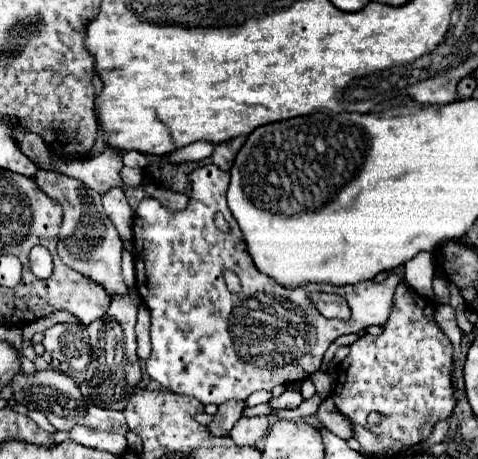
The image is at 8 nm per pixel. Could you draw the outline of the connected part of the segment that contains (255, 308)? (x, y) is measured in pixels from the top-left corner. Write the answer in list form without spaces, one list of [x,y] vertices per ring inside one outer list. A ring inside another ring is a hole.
[[[209,164],[209,166],[203,166],[203,168],[193,170],[193,172],[189,174],[189,182],[191,182],[191,186],[193,186],[193,194],[189,196],[189,204],[187,204],[185,210],[171,214],[171,212],[165,212],[165,208],[163,208],[155,198],[143,198],[143,200],[139,202],[137,212],[135,212],[135,218],[133,218],[133,244],[135,244],[133,256],[135,256],[137,292],[139,292],[141,300],[143,300],[143,304],[149,306],[149,312],[151,312],[151,344],[153,344],[153,350],[151,350],[151,356],[149,356],[149,360],[147,360],[147,374],[149,374],[155,382],[159,382],[163,388],[167,388],[167,390],[171,390],[171,392],[175,392],[175,394],[193,396],[193,398],[197,398],[201,404],[211,404],[211,402],[213,402],[213,404],[223,404],[223,402],[227,402],[227,400],[247,400],[247,398],[249,398],[253,392],[257,392],[257,390],[273,390],[275,386],[283,386],[283,384],[291,384],[291,382],[301,382],[301,380],[309,378],[313,372],[319,370],[319,366],[321,366],[321,362],[323,362],[323,356],[325,356],[329,344],[331,344],[335,338],[339,338],[339,336],[343,336],[343,334],[359,334],[359,332],[363,332],[363,330],[369,328],[369,326],[375,326],[375,324],[377,324],[377,326],[383,326],[383,324],[387,322],[387,316],[391,314],[391,306],[393,306],[393,298],[395,298],[395,288],[397,288],[397,286],[401,284],[401,280],[403,280],[401,274],[391,272],[383,282],[367,280],[367,282],[361,282],[359,288],[357,288],[357,284],[355,284],[355,286],[303,284],[303,286],[299,286],[299,288],[295,288],[295,290],[291,290],[291,288],[281,288],[275,280],[267,278],[265,274],[261,274],[261,272],[253,266],[253,262],[251,262],[251,258],[249,258],[249,254],[247,254],[247,250],[245,250],[245,242],[243,242],[241,230],[237,228],[237,222],[235,222],[235,218],[231,216],[231,212],[229,212],[229,208],[227,208],[227,202],[225,202],[225,192],[227,192],[227,186],[229,186],[229,172],[223,172],[223,170],[219,170],[219,168],[215,168],[215,166]],[[215,212],[223,212],[223,216],[225,216],[227,222],[231,224],[231,226],[229,226],[229,232],[217,230],[217,226],[215,226],[215,222],[213,222]],[[225,270],[231,270],[231,272],[235,272],[235,274],[239,276],[239,280],[241,280],[241,292],[239,292],[239,294],[233,294],[233,292],[227,290],[225,280],[223,280],[223,272],[225,272]],[[311,292],[333,292],[333,294],[343,296],[343,298],[349,302],[349,308],[351,308],[351,318],[349,318],[349,322],[343,322],[343,320],[327,320],[327,318],[323,318],[323,316],[317,312],[317,308],[313,306],[313,302],[309,300],[309,294],[311,294]]]

